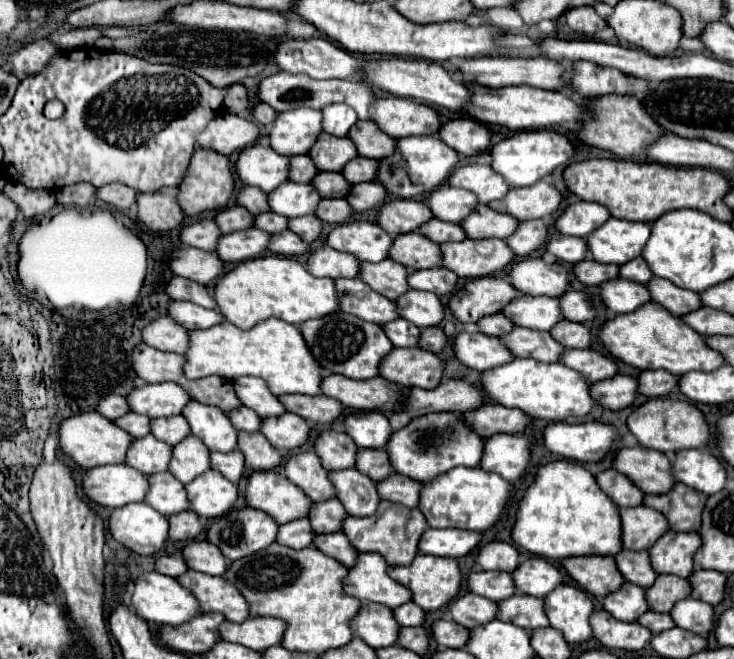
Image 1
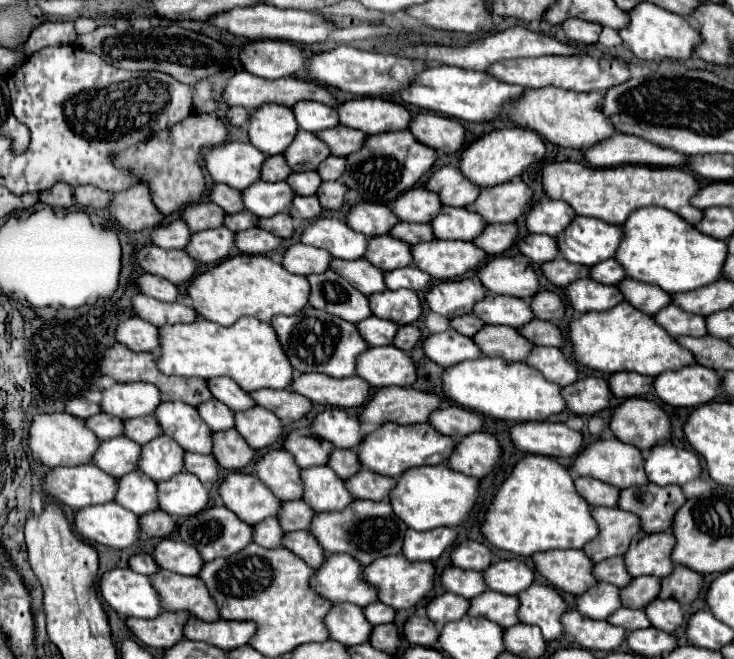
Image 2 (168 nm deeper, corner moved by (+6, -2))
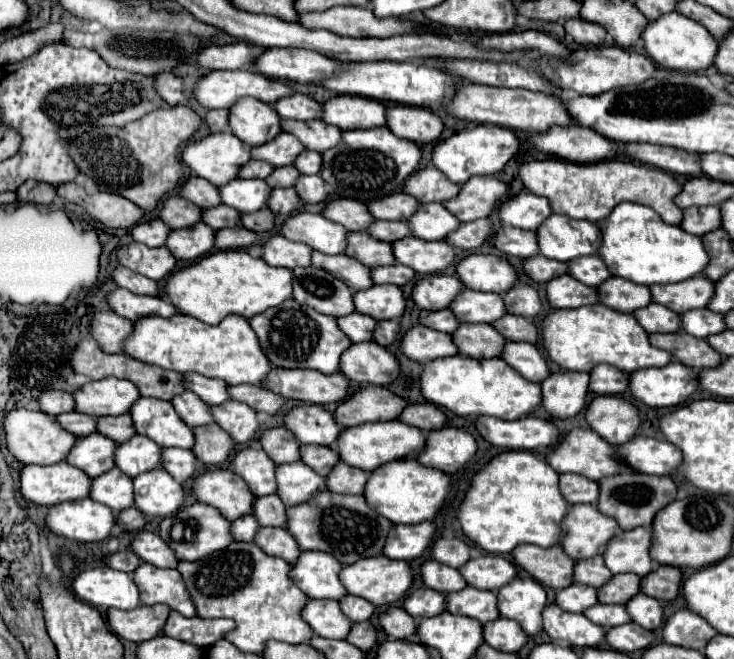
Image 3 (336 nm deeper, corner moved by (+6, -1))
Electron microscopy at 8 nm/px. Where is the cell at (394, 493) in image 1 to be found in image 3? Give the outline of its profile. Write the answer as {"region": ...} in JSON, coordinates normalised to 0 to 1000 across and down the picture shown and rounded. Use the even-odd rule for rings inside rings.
{"region":[[[462,703],[459,709],[454,709],[454,715],[446,721],[446,739],[454,748],[475,748],[475,751],[495,751],[497,748],[497,736],[500,736],[503,718],[486,712],[486,709],[475,709],[473,703]]]}

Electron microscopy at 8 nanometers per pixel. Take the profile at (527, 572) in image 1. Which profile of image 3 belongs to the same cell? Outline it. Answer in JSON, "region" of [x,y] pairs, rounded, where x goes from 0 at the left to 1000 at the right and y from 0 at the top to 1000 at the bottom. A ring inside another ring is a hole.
{"region":[[[655,842],[639,848],[639,854],[634,854],[634,860],[625,866],[634,876],[636,888],[663,897],[680,897],[704,876],[702,857],[693,848],[677,842]]]}

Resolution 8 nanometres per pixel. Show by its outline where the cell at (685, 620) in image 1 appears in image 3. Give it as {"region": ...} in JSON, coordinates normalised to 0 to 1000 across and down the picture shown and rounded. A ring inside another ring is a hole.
{"region":[[[879,900],[865,903],[851,921],[854,921],[862,945],[868,945],[879,954],[898,954],[906,945],[906,930],[903,930],[901,912],[884,906]]]}

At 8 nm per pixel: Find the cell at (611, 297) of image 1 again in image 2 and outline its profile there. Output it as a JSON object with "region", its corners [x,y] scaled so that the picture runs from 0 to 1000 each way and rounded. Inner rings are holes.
{"region":[[[805,422],[783,425],[770,437],[772,455],[783,473],[802,473],[802,470],[830,470],[849,458],[849,449],[841,434],[824,434]]]}

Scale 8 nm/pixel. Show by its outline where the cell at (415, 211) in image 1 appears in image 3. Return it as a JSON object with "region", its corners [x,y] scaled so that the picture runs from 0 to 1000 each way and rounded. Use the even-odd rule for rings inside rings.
{"region":[[[470,299],[446,308],[440,326],[456,338],[465,338],[473,351],[500,351],[511,335],[497,308]]]}

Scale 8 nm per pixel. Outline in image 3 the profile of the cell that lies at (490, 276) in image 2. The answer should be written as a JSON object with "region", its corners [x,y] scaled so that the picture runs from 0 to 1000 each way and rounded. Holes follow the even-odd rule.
{"region":[[[644,384],[625,396],[623,402],[625,423],[644,442],[669,442],[691,445],[707,426],[704,408],[680,387]]]}

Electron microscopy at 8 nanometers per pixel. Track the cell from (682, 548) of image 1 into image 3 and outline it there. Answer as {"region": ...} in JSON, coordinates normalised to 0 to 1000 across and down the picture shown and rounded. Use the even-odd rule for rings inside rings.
{"region":[[[868,800],[860,806],[843,806],[835,821],[830,821],[824,857],[835,869],[865,869],[879,876],[890,866],[890,848],[884,842],[887,824],[887,803]]]}

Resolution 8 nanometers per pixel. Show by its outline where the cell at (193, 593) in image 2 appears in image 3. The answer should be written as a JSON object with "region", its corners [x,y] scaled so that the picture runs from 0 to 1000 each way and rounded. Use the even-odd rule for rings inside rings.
{"region":[[[192,854],[181,869],[184,885],[192,891],[195,918],[225,915],[252,936],[266,936],[263,909],[241,863],[217,863],[206,854]]]}

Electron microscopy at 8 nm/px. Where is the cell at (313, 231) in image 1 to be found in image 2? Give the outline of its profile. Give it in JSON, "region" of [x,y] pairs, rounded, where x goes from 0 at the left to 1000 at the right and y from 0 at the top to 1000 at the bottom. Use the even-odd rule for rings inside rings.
{"region":[[[383,322],[380,328],[356,331],[350,337],[350,343],[358,346],[358,349],[364,349],[364,352],[369,352],[369,355],[375,355],[375,358],[380,358],[380,361],[394,361],[399,355],[399,334],[388,322]]]}

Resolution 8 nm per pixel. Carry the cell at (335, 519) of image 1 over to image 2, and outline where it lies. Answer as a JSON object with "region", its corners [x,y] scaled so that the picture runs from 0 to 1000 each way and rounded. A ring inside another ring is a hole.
{"region":[[[394,759],[383,765],[377,777],[377,789],[383,789],[383,801],[388,801],[388,807],[418,804],[426,780],[429,777],[413,759]]]}

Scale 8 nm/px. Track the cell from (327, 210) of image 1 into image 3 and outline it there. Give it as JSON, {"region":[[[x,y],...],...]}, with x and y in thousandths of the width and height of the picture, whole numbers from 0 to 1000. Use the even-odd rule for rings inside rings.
{"region":[[[372,287],[372,296],[366,299],[366,317],[380,326],[396,326],[413,311],[416,308],[405,299],[402,287]]]}

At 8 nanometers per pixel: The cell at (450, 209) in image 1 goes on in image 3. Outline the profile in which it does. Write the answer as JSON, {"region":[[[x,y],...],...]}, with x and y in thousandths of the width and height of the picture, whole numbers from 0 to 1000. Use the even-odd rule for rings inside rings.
{"region":[[[535,293],[525,302],[514,302],[514,308],[503,308],[503,320],[511,332],[530,335],[552,335],[571,320],[571,305],[554,293]]]}

